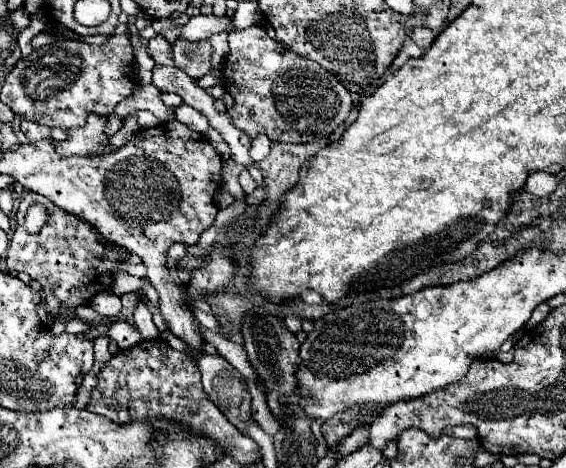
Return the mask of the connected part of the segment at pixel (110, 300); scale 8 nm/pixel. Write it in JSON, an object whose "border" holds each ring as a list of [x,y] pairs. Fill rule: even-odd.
{"border":[[[110,290],[94,294],[94,300],[90,302],[90,306],[92,306],[92,310],[96,310],[102,316],[118,316],[122,310],[120,298],[114,296]]]}

